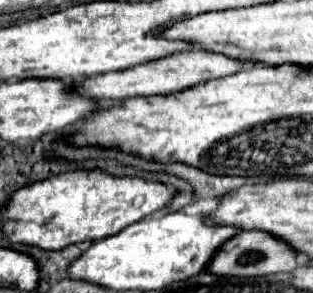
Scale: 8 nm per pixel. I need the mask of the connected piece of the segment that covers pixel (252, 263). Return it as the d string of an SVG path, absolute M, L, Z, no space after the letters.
M239 230L235 236L225 240L215 250L205 270L217 276L267 276L275 272L293 272L295 266L297 266L297 252L283 240L269 236L267 232Z

